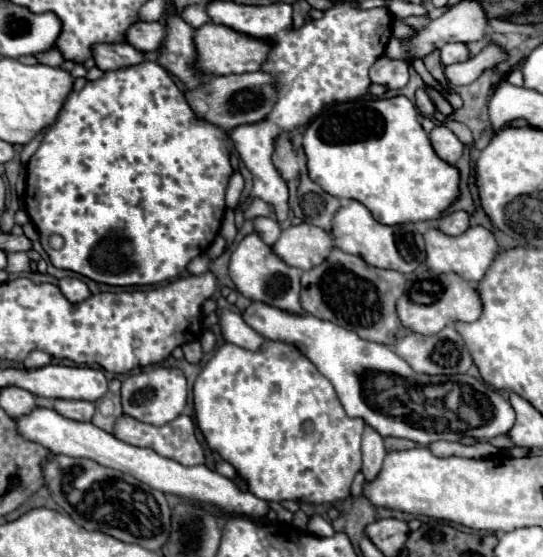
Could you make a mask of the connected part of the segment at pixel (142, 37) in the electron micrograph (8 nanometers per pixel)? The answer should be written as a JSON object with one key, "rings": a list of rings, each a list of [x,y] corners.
{"rings":[[[139,21],[135,23],[129,33],[127,33],[127,41],[137,47],[139,51],[157,51],[163,43],[165,43],[165,35],[167,35],[167,27],[165,23],[145,23]]]}

